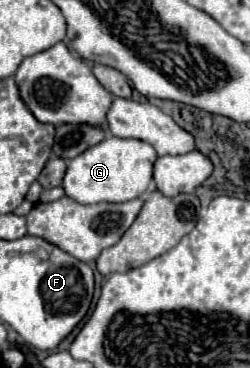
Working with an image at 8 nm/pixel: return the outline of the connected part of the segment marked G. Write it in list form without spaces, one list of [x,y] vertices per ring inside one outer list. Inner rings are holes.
[[[107,136],[97,146],[81,152],[67,164],[67,172],[61,188],[65,194],[79,204],[97,202],[127,202],[141,196],[153,180],[153,162],[157,152],[151,144],[143,140],[125,140],[117,136]]]

